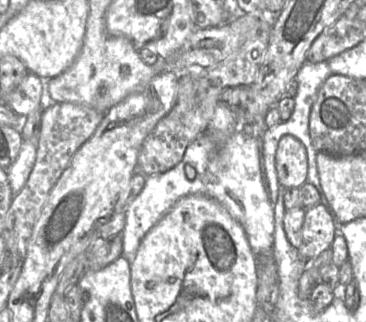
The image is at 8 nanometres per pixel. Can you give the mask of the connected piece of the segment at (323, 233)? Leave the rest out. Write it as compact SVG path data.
M323 204L306 208L298 254L305 261L312 261L331 247L335 235L333 219Z

